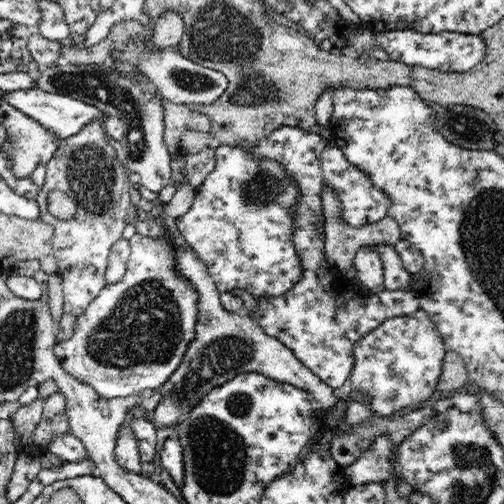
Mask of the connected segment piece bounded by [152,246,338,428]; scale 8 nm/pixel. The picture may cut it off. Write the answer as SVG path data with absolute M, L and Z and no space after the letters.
M180 246L178 272L189 278L200 290L201 302L197 338L189 345L189 351L186 352L185 359L182 359L180 366L160 388L164 398L152 412L152 423L156 428L178 426L182 412L186 412L188 408L196 408L202 398L213 388L230 382L235 376L242 373L252 372L263 374L270 379L309 392L322 407L324 414L337 411L338 397L334 392L335 388L322 381L280 340L265 334L262 327L254 323L254 320L250 319L247 313L236 314L222 307L220 293L214 280L207 272L207 266L192 248L188 250L184 246Z

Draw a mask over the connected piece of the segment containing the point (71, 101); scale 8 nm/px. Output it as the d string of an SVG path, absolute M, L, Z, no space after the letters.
M38 88L6 92L4 97L10 104L13 104L14 107L21 109L26 115L34 117L40 124L45 125L47 129L56 133L61 140L77 135L82 128L93 123L94 120L103 122L108 116L102 109L99 109L87 101L83 101L81 98L71 97L65 93L46 92Z

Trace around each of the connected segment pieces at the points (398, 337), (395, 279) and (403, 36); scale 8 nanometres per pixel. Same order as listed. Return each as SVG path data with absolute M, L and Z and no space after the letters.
M424 310L386 320L354 344L351 388L367 399L368 408L378 418L395 418L404 408L418 410L437 389L446 352L439 330Z
M372 244L371 246L366 246L366 247L370 247L370 249L374 249L374 251L378 251L378 255L380 255L380 259L382 259L382 265L384 265L385 289L392 290L392 291L409 291L412 276L404 268L404 265L402 264L402 259L400 258L398 252L396 252L394 245L390 246L389 244Z
M412 29L401 31L374 31L375 42L383 48L393 61L400 61L412 67L426 67L434 71L468 72L472 70L484 55L483 38L478 35L463 35L444 31L438 34L422 34Z

